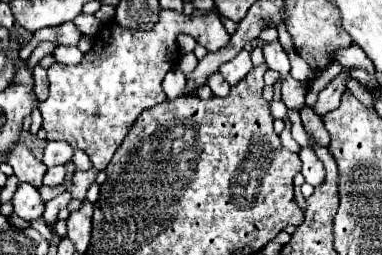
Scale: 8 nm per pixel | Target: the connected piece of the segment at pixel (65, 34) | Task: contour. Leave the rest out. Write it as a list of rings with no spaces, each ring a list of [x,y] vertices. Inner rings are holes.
[[[74,23],[40,29],[34,33],[32,41],[19,51],[19,57],[21,60],[27,60],[40,41],[52,41],[54,45],[78,45],[80,37],[82,37],[82,33],[78,31],[78,27]]]

